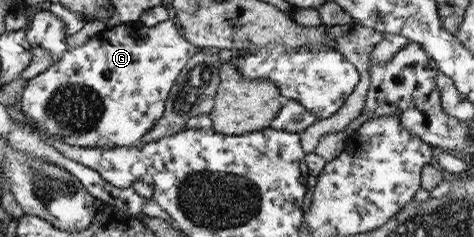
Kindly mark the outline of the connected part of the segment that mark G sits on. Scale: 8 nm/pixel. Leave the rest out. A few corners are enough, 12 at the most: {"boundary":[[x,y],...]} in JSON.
{"boundary":[[175,20],[103,30],[19,108],[69,145],[139,146],[199,47]]}

